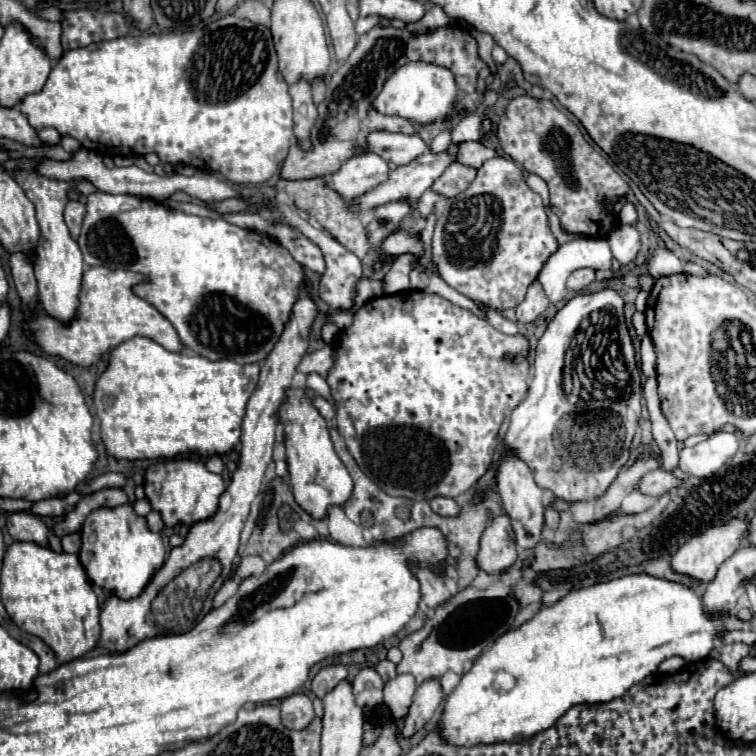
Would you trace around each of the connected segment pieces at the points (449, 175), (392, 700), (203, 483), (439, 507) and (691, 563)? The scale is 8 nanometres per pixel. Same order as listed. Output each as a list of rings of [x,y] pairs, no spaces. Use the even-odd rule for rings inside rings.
[[[452,162],[430,188],[436,194],[452,198],[452,196],[464,192],[470,186],[470,182],[474,180],[474,176],[476,176],[474,168],[468,168],[468,166],[462,166],[458,162]]]
[[[398,674],[384,684],[384,702],[396,720],[402,720],[408,714],[414,692],[416,680],[412,674]]]
[[[198,458],[160,460],[146,470],[146,480],[144,480],[146,498],[150,500],[152,508],[162,514],[166,526],[174,526],[174,524],[192,526],[194,522],[212,516],[212,512],[216,512],[218,508],[218,498],[220,492],[224,492],[224,488],[226,484],[222,476],[212,474],[206,468],[204,460]]]
[[[438,496],[438,498],[432,498],[430,500],[430,508],[436,512],[436,514],[440,514],[440,516],[456,516],[458,514],[458,504],[452,500],[452,498],[442,498],[442,496]]]
[[[728,520],[728,524],[722,524],[720,528],[710,528],[708,532],[702,532],[700,536],[694,536],[688,540],[688,544],[680,546],[678,552],[672,556],[670,560],[670,568],[678,574],[686,574],[690,578],[696,578],[700,582],[710,582],[718,568],[724,564],[724,560],[728,560],[744,542],[744,536],[748,532],[748,520]]]

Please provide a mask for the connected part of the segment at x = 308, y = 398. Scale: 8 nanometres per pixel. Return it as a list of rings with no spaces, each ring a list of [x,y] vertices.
[[[288,388],[286,400],[278,410],[278,420],[284,424],[286,464],[290,472],[292,494],[296,502],[312,514],[312,518],[324,518],[330,504],[344,504],[352,494],[352,478],[334,452],[326,420],[312,404],[312,394],[306,388]]]

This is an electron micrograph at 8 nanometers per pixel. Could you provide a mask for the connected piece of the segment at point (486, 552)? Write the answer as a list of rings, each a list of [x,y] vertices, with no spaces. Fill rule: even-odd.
[[[500,514],[492,518],[492,522],[482,532],[476,562],[484,572],[494,574],[508,570],[514,564],[514,560],[516,560],[514,530],[510,518],[506,514]]]

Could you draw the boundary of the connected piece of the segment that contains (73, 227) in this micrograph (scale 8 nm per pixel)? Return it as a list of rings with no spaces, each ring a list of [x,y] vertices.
[[[70,200],[66,204],[66,210],[64,210],[64,218],[66,218],[66,224],[70,228],[70,234],[72,238],[78,238],[80,236],[80,226],[82,226],[82,218],[84,218],[84,204],[78,202],[78,200]]]

